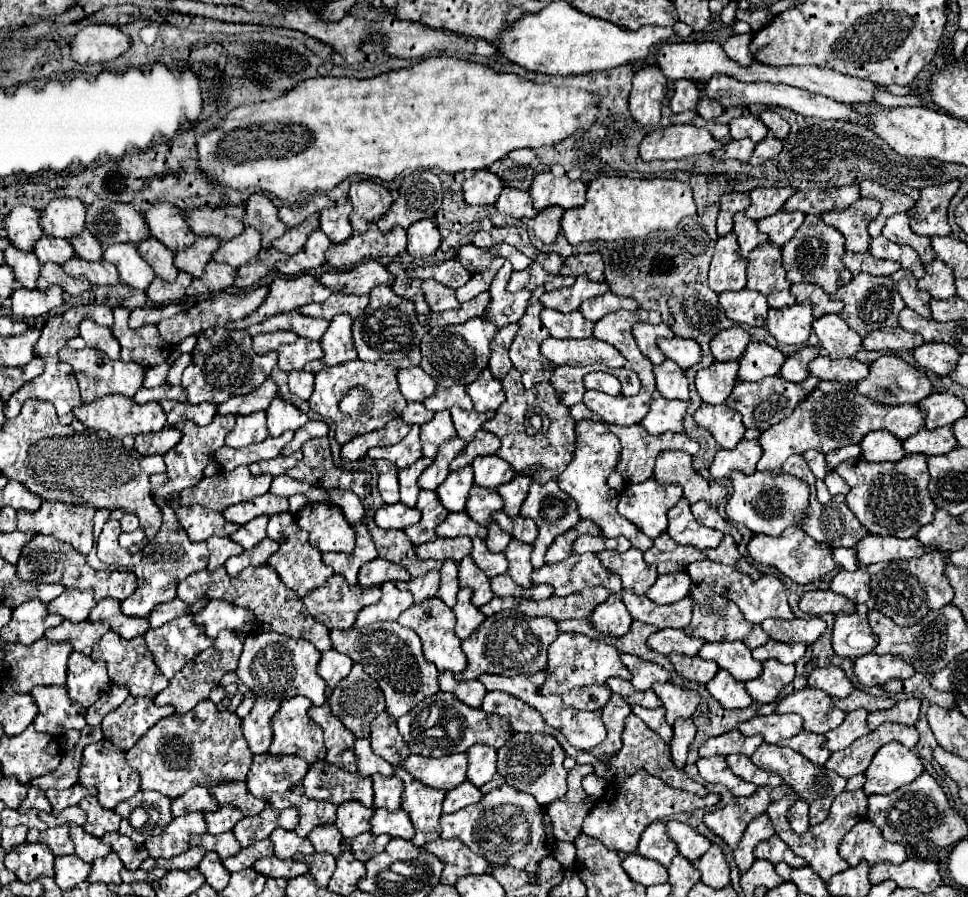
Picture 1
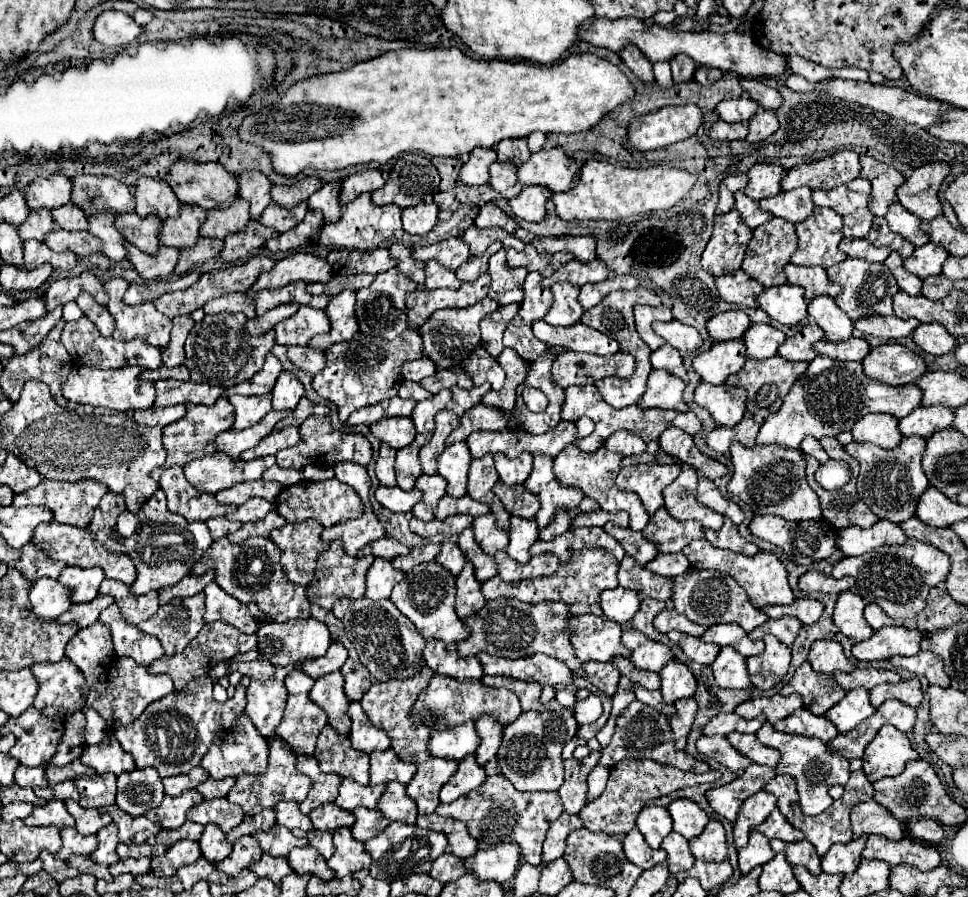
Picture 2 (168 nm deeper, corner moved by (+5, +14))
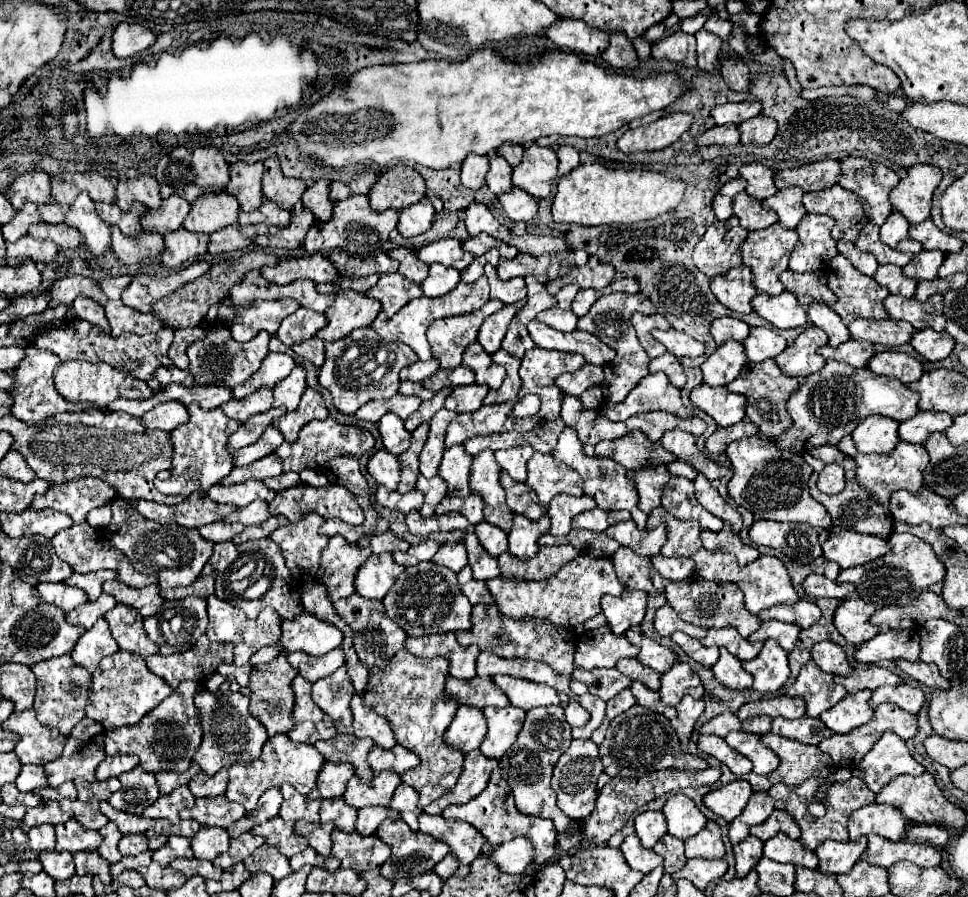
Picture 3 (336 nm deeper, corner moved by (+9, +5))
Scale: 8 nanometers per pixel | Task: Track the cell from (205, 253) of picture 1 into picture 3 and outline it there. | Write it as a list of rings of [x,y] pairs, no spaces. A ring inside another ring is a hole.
[[[177,195],[167,197],[167,199],[163,199],[159,209],[147,209],[143,213],[141,227],[163,235],[171,229],[179,229],[189,211],[191,211],[191,205],[183,197],[177,197]]]

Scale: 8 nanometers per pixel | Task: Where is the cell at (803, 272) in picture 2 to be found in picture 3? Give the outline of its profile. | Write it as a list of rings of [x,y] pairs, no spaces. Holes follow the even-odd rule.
[[[787,269],[781,273],[781,283],[785,285],[787,291],[795,293],[797,301],[805,307],[813,301],[821,301],[821,303],[827,303],[829,307],[833,307],[837,301],[835,293],[827,287],[825,273],[821,273],[821,271],[795,273],[795,271]]]

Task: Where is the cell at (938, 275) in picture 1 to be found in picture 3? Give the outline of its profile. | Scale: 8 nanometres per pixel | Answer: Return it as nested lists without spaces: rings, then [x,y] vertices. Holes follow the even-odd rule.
[[[921,251],[903,267],[903,273],[915,281],[933,281],[945,259],[943,251]]]

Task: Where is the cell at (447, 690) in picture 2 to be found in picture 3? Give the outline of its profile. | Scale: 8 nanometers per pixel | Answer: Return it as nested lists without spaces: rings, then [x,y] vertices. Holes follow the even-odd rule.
[[[473,677],[473,679],[447,679],[447,695],[455,697],[459,703],[475,705],[479,709],[487,705],[507,707],[507,695],[493,683],[491,677]]]

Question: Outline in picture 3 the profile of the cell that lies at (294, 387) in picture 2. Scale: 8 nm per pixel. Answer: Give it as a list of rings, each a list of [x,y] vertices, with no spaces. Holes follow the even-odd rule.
[[[297,365],[285,379],[275,385],[273,407],[287,407],[287,411],[297,409],[305,387],[305,367]]]

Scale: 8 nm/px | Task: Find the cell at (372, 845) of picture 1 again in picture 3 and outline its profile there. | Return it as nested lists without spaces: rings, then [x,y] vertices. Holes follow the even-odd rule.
[[[363,807],[359,809],[359,819],[357,819],[357,833],[363,835],[371,835],[377,831],[377,827],[385,821],[385,819],[399,819],[399,811],[389,809],[389,807]]]

